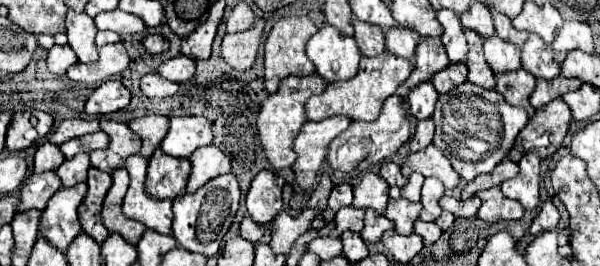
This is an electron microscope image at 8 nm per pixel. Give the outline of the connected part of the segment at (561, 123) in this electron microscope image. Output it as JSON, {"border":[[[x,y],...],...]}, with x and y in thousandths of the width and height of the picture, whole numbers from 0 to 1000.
{"border":[[[935,368],[922,376],[908,406],[902,406],[885,451],[912,451],[915,459],[915,534],[918,541],[912,549],[912,586],[925,579],[945,504],[948,459],[952,459],[948,398]]]}

